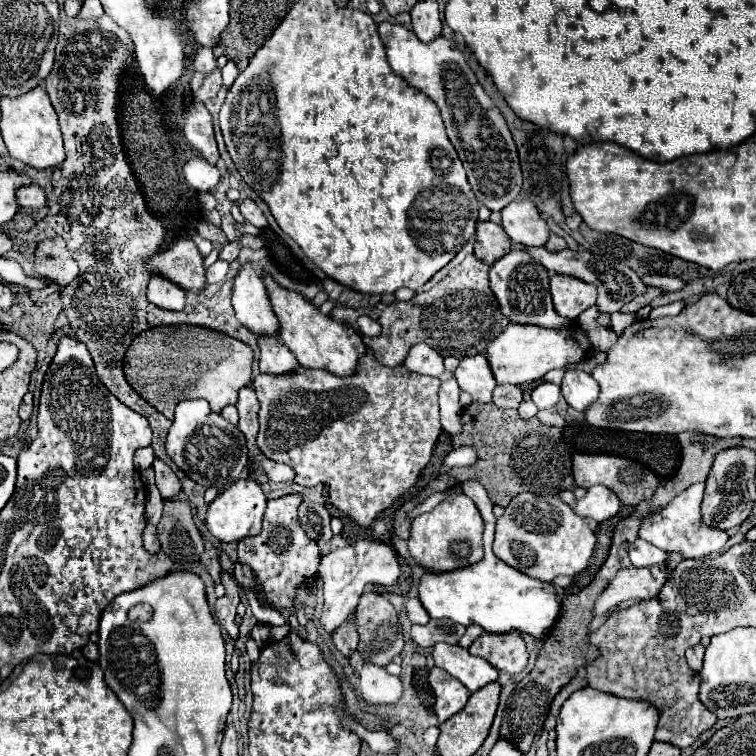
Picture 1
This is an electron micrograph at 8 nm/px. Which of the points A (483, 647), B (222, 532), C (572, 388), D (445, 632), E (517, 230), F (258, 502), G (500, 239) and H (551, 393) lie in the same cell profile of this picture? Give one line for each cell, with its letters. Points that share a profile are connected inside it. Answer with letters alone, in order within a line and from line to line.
A
B F
C
D
E
G
H

